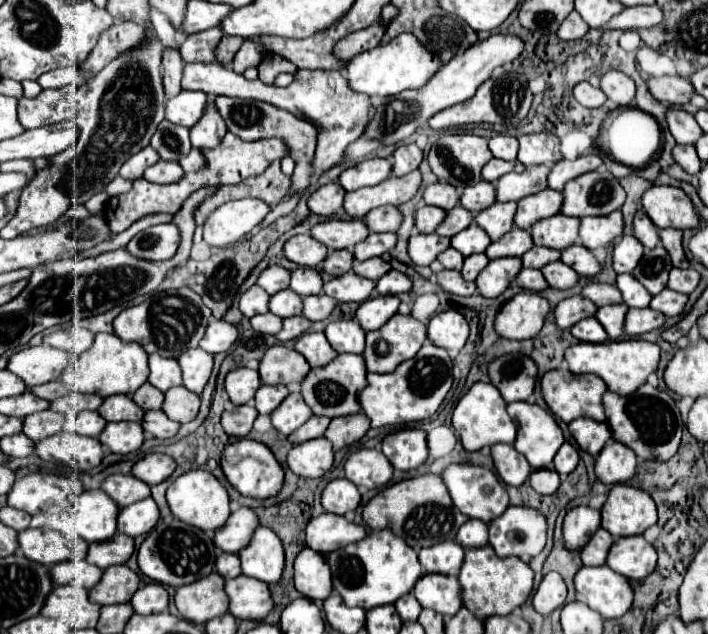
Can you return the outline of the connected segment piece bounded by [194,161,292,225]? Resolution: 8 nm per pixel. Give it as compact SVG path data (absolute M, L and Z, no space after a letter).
M274 161L262 175L248 177L242 183L236 185L222 185L216 195L202 201L202 205L196 211L196 225L204 225L206 217L222 203L230 199L244 199L244 197L256 197L262 199L268 205L278 205L288 193L290 193L290 177L280 171L278 161Z

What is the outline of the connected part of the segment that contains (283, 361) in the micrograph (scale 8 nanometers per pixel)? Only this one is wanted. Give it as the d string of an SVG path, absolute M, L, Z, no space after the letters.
M284 345L270 347L260 361L260 379L264 385L302 383L302 377L306 377L308 371L308 361L298 351Z

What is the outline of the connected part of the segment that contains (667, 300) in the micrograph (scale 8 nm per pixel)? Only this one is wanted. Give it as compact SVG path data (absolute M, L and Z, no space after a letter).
M664 289L664 291L660 291L658 295L652 297L650 307L664 313L666 317L672 317L672 315L680 315L684 311L686 301L688 301L688 295L676 293L672 289Z

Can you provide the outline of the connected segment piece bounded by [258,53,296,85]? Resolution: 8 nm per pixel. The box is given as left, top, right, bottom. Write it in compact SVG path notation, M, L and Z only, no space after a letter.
M270 53L270 55L266 55L262 59L262 63L258 65L258 71L260 71L260 81L266 83L266 85L270 85L270 83L274 83L274 79L276 79L278 73L284 73L284 71L296 73L296 67L290 61L278 57L276 53Z

